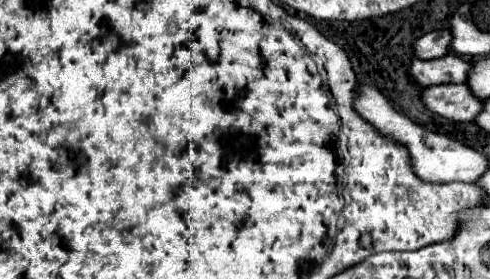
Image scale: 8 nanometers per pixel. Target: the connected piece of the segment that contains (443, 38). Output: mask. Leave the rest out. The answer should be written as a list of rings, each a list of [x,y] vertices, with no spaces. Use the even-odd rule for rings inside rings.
[[[437,29],[419,37],[413,45],[417,59],[439,59],[449,53],[449,43],[453,41],[449,29]]]

